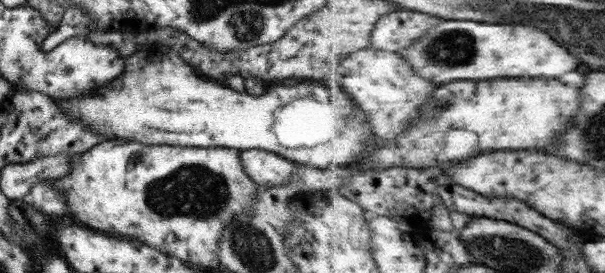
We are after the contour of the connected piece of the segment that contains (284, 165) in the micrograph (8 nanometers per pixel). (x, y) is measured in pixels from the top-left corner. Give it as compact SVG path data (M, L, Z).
M241 149L239 157L244 172L254 181L259 188L267 188L283 183L286 185L291 174L297 165L293 160L286 160L284 157L257 149Z

